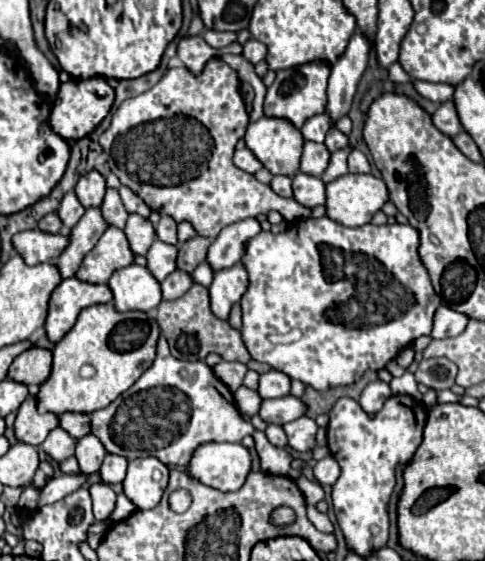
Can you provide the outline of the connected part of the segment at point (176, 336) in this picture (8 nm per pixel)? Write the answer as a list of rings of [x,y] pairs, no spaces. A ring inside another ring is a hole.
[[[192,285],[180,299],[162,301],[158,305],[156,321],[162,335],[166,335],[168,339],[170,353],[180,361],[204,361],[208,353],[218,353],[226,361],[250,361],[250,353],[246,351],[240,331],[234,331],[228,321],[222,323],[220,319],[214,319],[214,315],[210,315],[210,297],[206,287]]]

